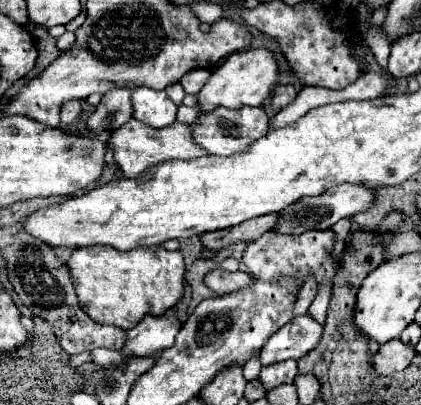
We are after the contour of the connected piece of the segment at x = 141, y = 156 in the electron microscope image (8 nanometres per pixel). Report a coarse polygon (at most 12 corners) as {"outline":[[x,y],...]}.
{"outline":[[132,118],[110,138],[124,176],[206,154],[192,126],[152,130]]}

